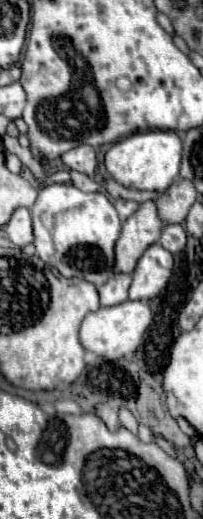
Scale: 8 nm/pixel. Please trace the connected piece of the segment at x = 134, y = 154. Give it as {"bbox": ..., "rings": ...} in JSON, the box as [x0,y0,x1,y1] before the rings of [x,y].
{"bbox":[105,131,181,193],"rings":[[[175,131],[133,133],[117,141],[105,153],[105,167],[117,183],[121,183],[123,187],[133,187],[143,191],[163,193],[165,189],[169,189],[175,177],[179,175],[179,165],[181,165],[181,139]]]}

